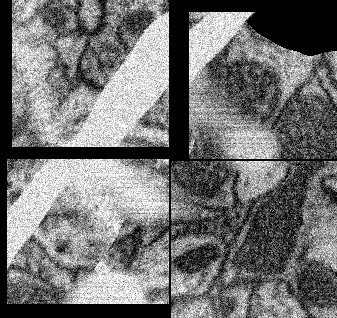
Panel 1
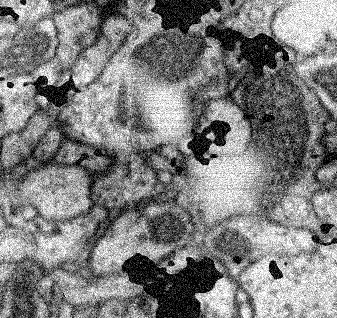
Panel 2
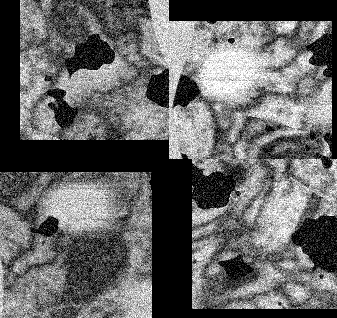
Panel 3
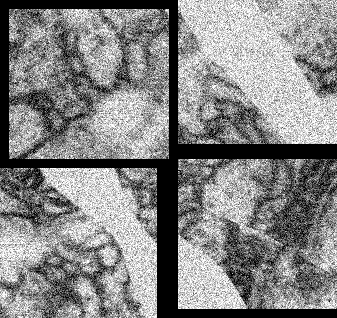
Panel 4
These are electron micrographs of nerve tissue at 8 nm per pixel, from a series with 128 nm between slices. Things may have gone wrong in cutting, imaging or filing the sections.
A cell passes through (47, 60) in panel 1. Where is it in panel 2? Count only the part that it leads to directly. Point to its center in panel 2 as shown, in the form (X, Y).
(6, 108)

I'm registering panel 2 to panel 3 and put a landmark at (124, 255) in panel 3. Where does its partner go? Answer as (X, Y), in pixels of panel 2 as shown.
(168, 36)

